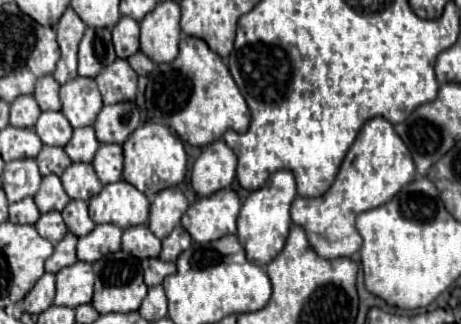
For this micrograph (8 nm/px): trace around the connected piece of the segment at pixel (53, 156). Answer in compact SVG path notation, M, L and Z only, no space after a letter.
M43 146L35 160L37 160L37 166L39 166L43 176L47 176L47 174L61 176L63 170L71 164L71 160L67 158L65 150L57 148L57 146Z

